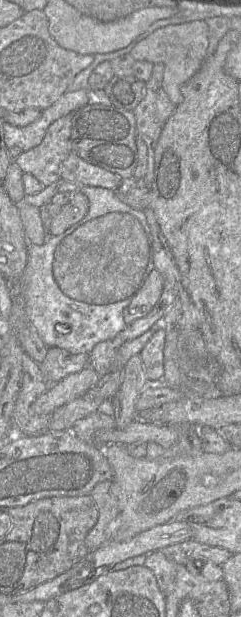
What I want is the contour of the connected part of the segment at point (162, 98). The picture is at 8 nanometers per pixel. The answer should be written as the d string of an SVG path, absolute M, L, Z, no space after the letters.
M155 63L152 74L146 82L145 95L133 110L137 134L147 149L155 147L166 121L177 108L163 88L163 75L164 65Z

